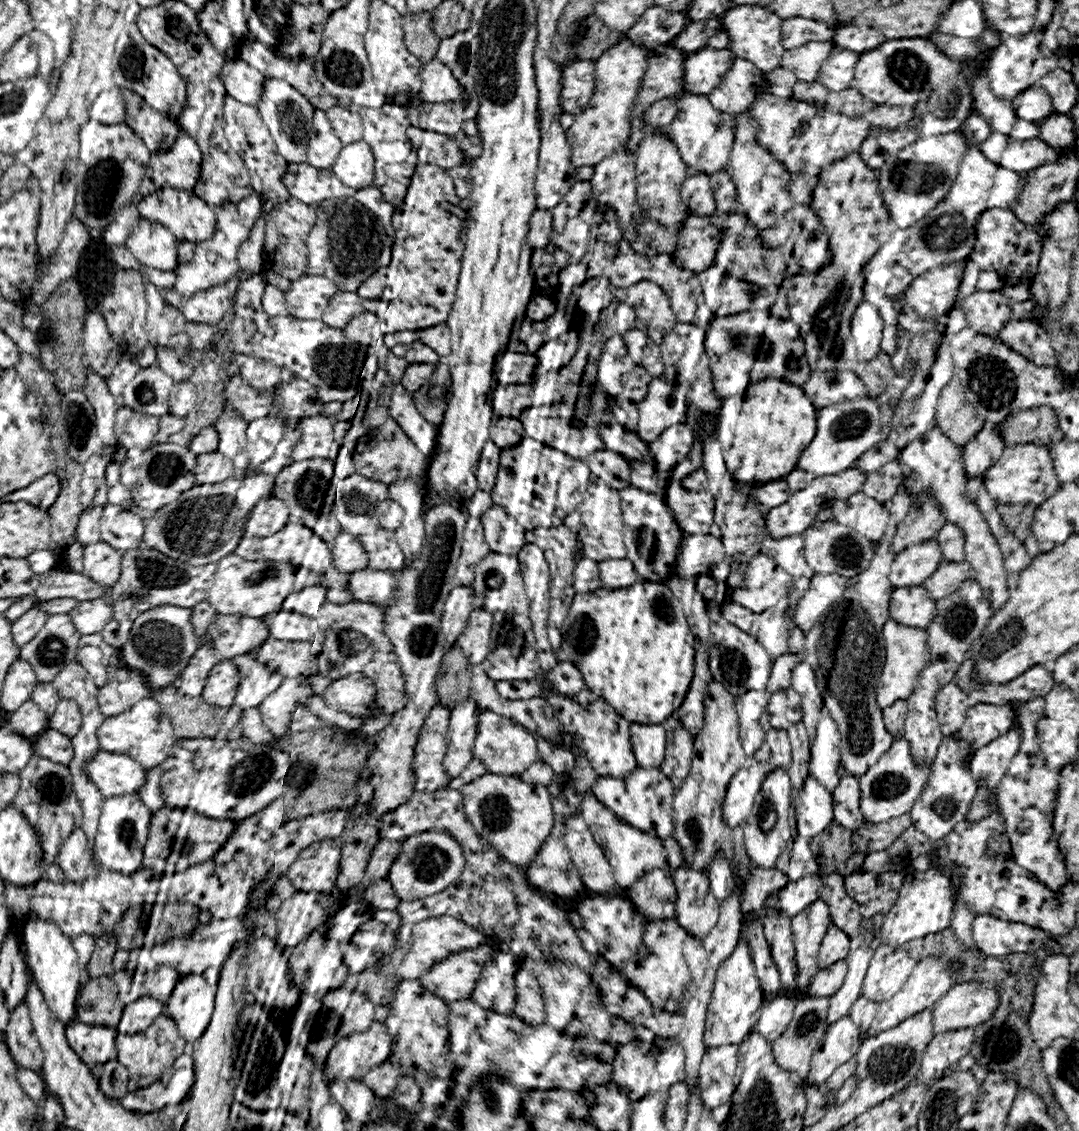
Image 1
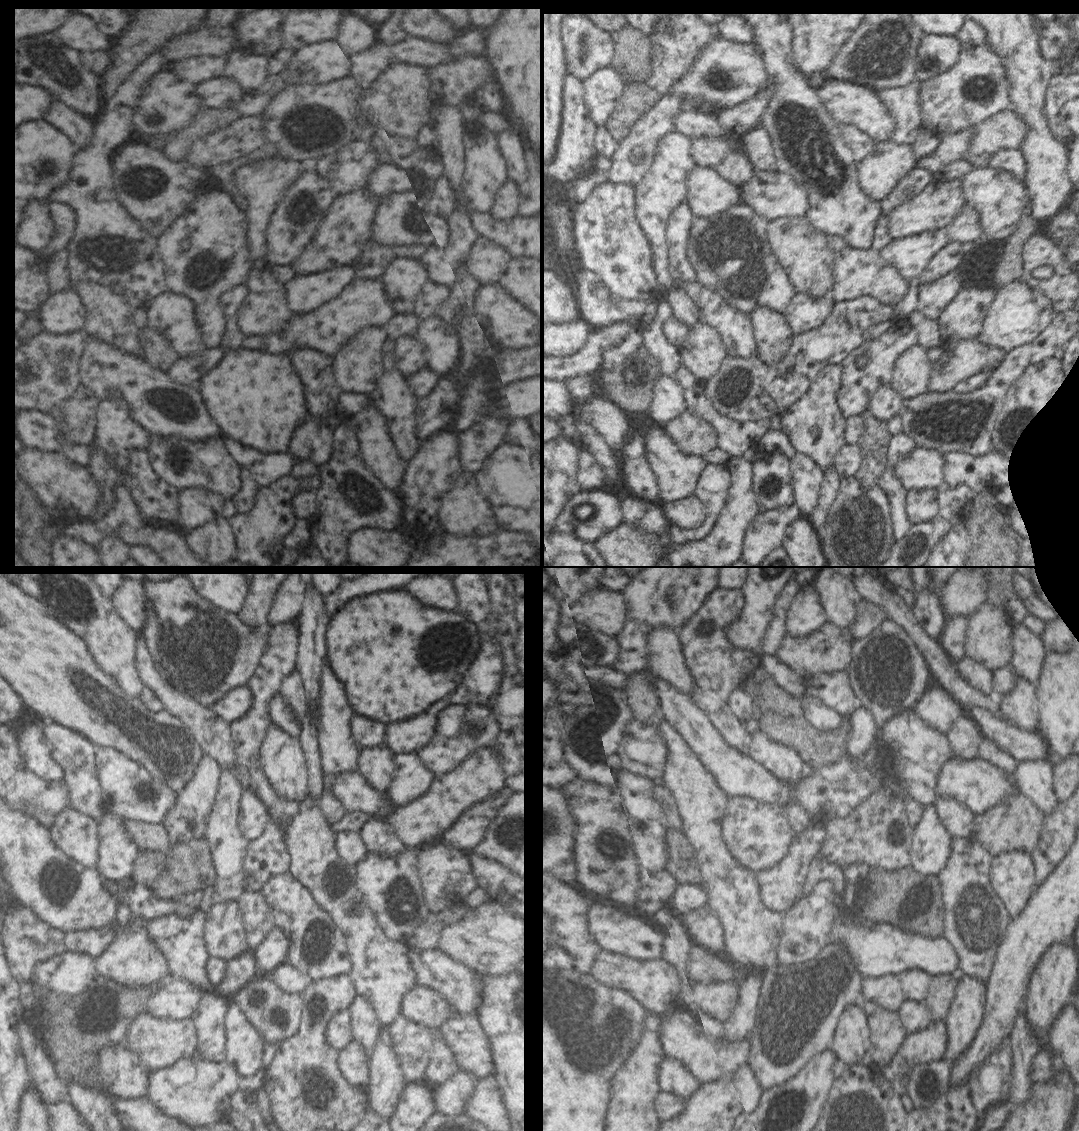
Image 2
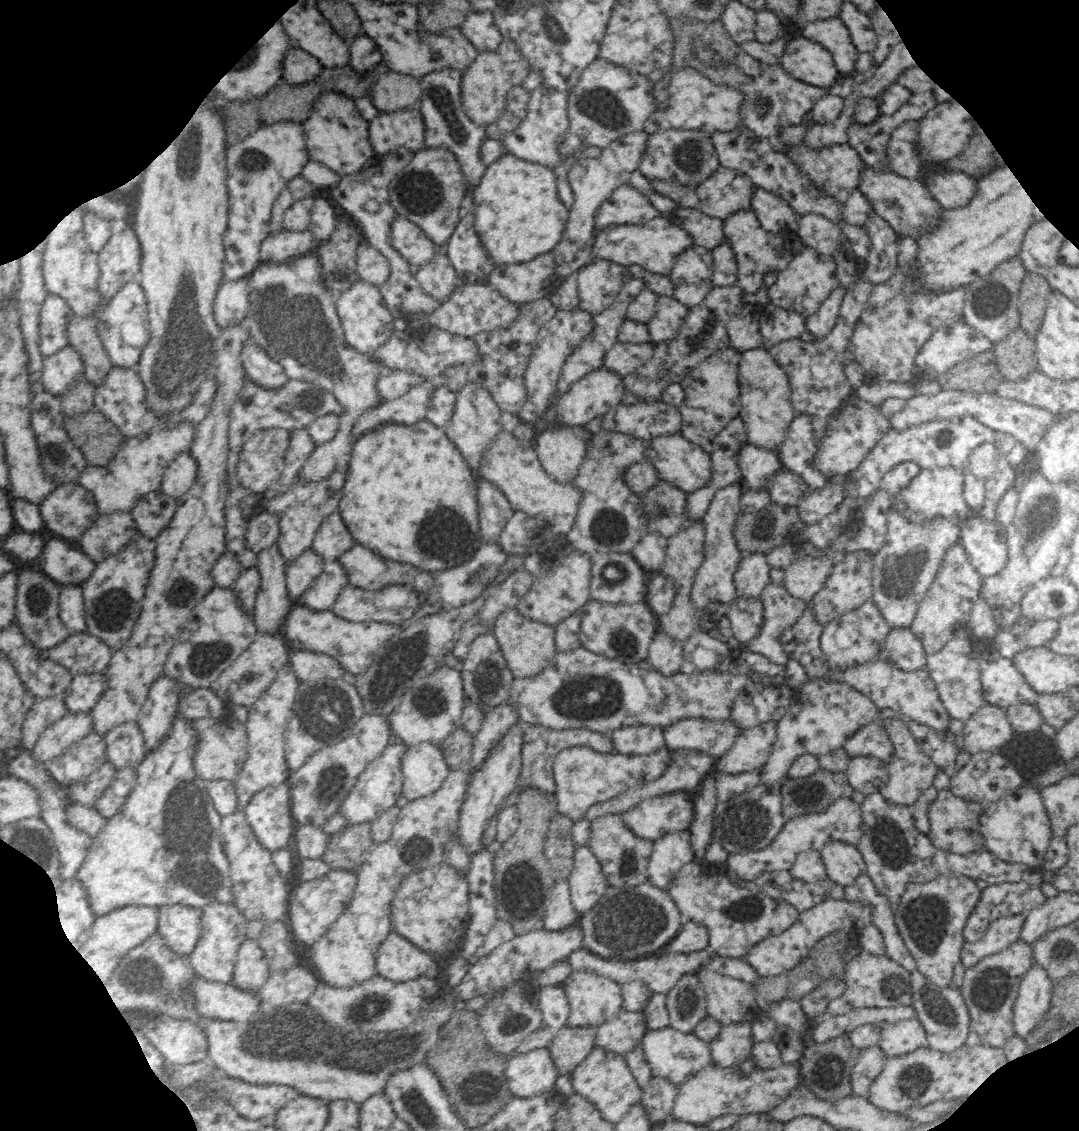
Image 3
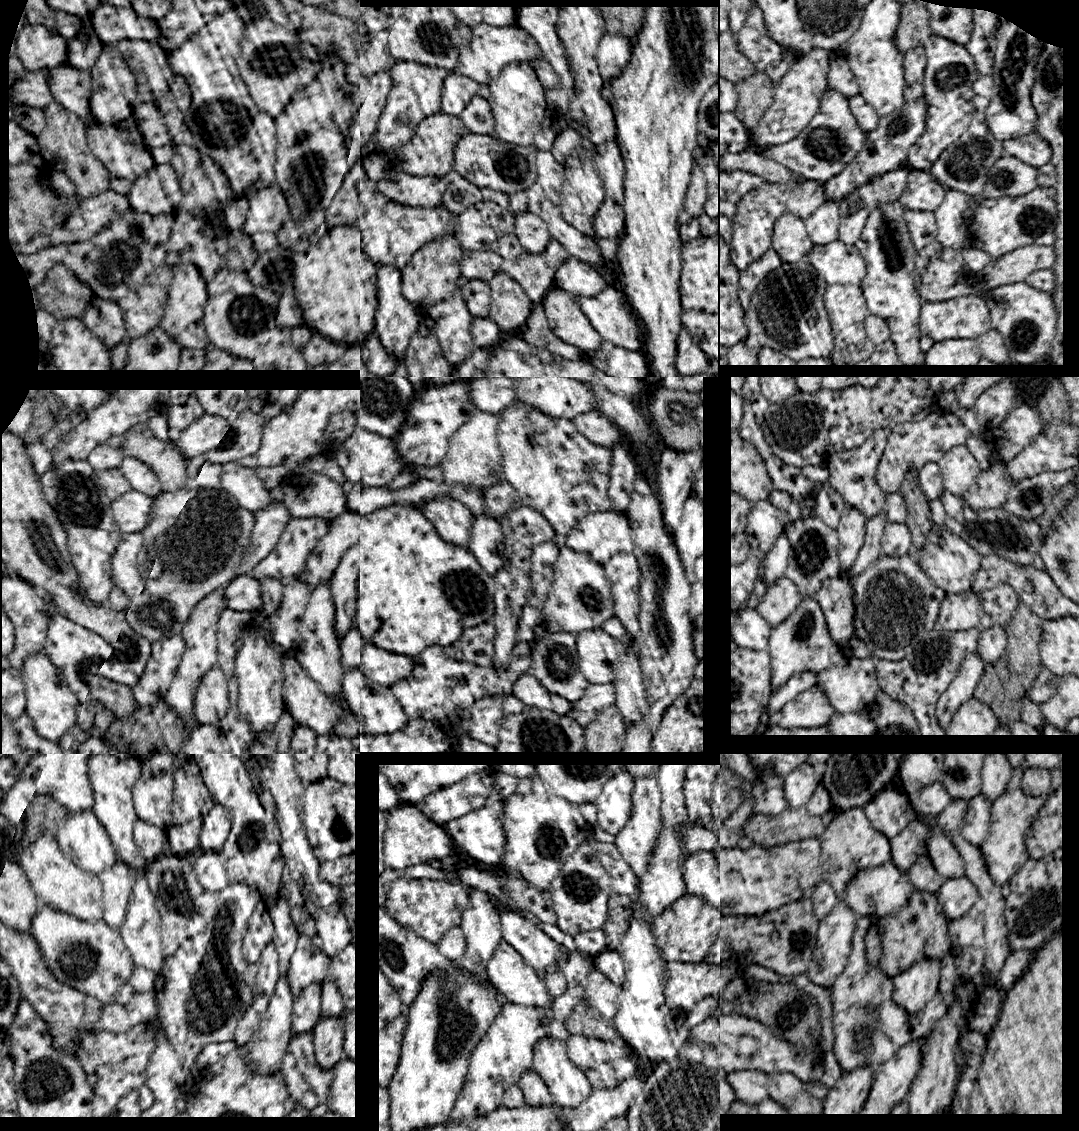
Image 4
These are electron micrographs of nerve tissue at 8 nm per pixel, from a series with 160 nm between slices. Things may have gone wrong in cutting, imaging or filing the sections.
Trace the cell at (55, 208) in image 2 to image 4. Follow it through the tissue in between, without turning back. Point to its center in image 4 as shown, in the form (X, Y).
(160, 122)

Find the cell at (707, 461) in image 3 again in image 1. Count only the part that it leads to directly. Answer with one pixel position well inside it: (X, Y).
(573, 433)

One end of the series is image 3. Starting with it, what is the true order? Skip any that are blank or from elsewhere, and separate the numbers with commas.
3, 2, 4, 1

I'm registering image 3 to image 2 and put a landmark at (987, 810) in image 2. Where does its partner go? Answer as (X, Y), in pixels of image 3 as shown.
(593, 1095)

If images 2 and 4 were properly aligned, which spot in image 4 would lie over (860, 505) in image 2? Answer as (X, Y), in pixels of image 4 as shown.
(891, 588)

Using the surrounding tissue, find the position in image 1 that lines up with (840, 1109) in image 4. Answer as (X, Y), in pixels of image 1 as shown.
(76, 1001)

